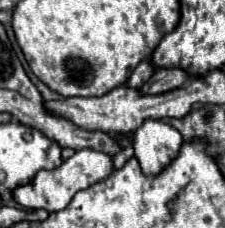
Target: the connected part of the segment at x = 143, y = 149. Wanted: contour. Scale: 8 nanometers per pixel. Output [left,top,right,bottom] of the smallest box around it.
[133,120,183,176]

